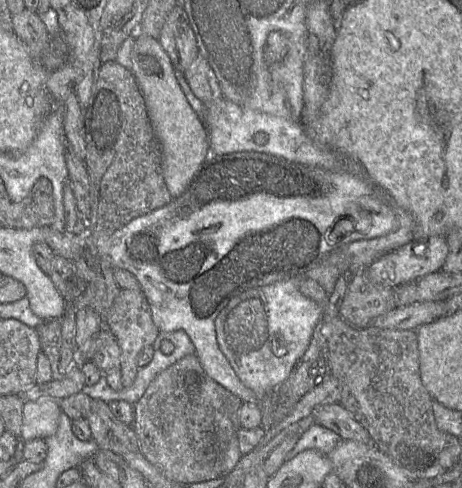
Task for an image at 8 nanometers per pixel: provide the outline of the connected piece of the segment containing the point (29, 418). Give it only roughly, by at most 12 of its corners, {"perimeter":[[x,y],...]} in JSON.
{"perimeter":[[55,398],[25,401],[20,440],[54,435],[61,411]]}

